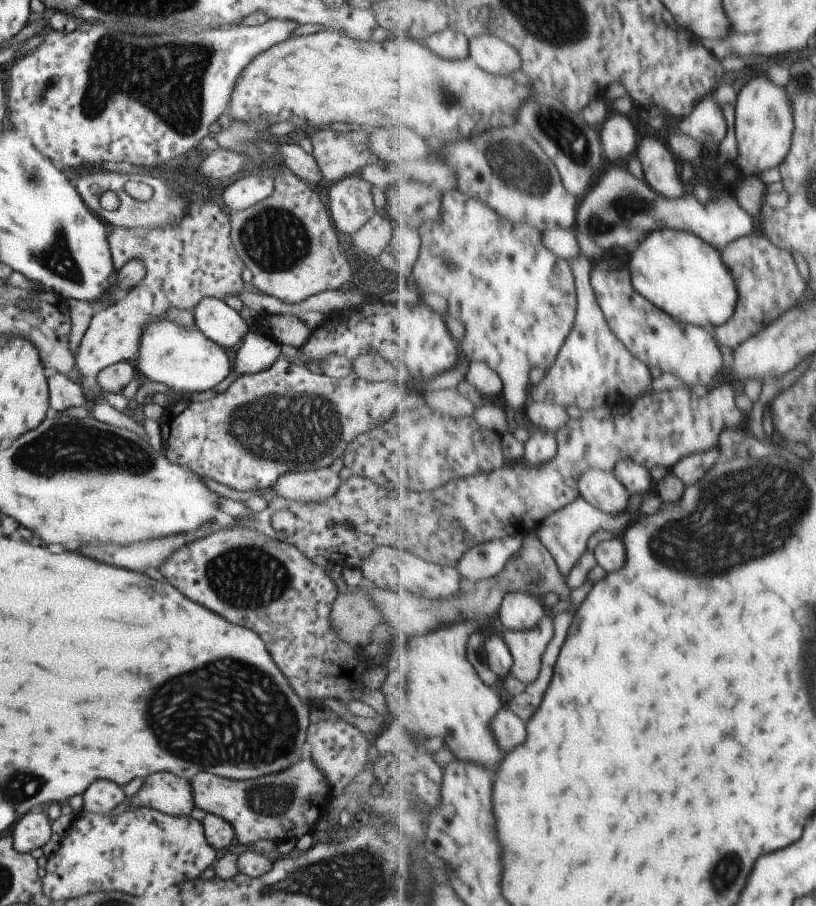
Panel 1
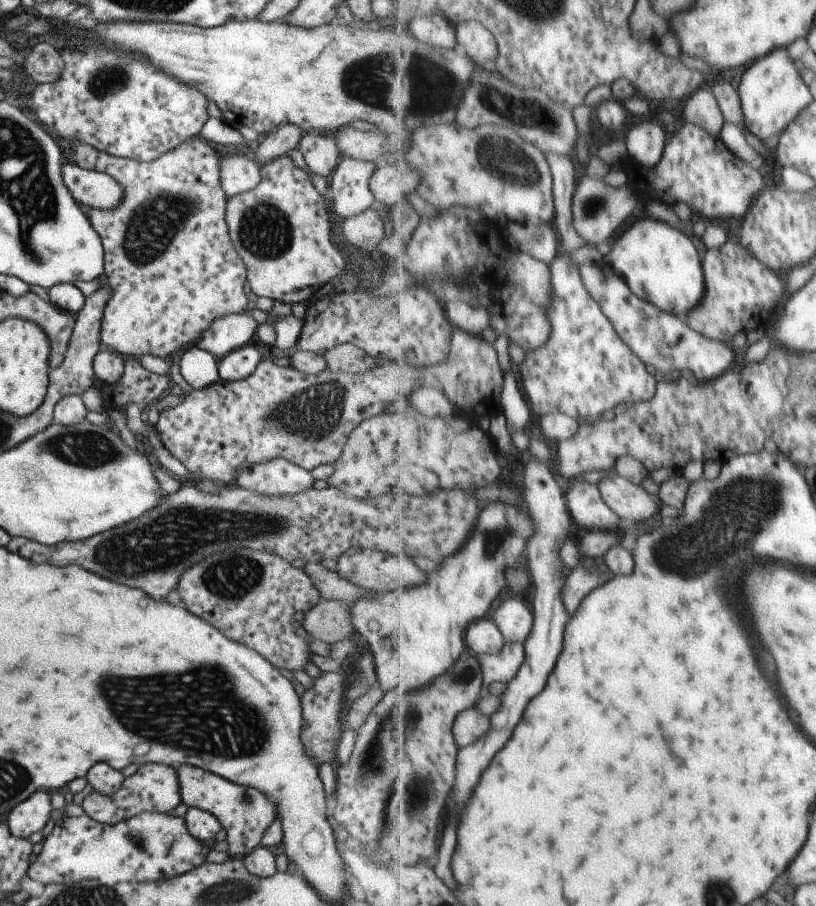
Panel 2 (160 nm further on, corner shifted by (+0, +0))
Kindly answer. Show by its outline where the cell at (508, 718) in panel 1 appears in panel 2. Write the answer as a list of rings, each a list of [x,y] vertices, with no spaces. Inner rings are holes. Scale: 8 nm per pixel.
[[[475,708],[460,712],[453,725],[453,734],[460,750],[473,744],[490,729],[490,717]]]

